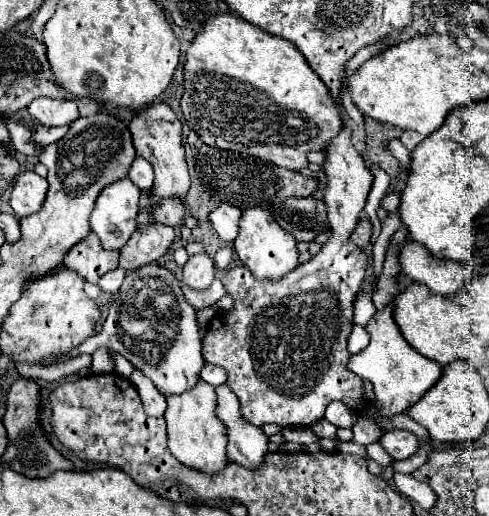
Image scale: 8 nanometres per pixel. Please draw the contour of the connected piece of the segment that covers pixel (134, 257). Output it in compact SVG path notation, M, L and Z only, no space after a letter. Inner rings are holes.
M161 223L139 225L131 239L121 247L121 263L125 271L135 271L137 267L151 265L159 257L163 257L173 243L175 229Z

